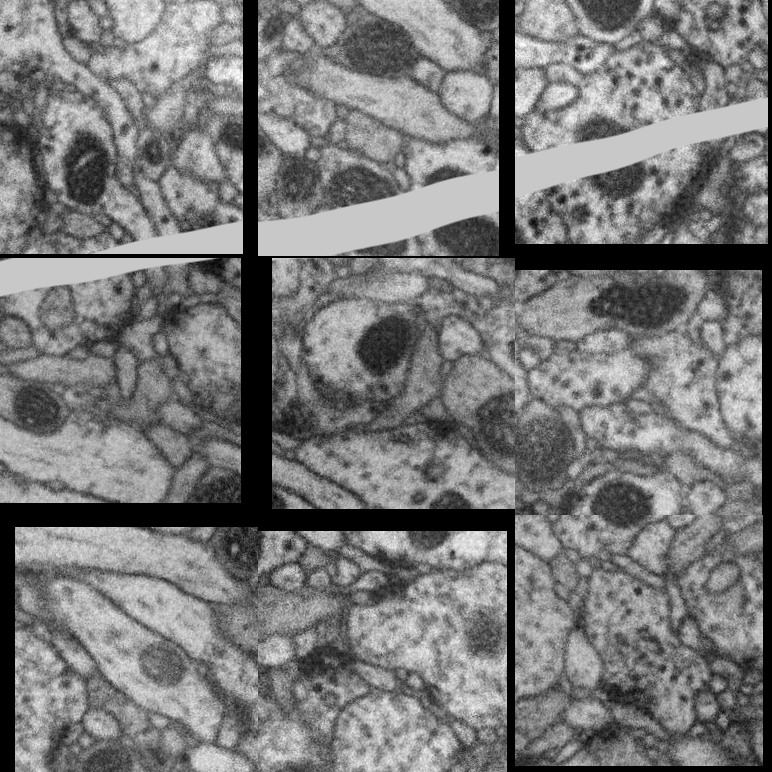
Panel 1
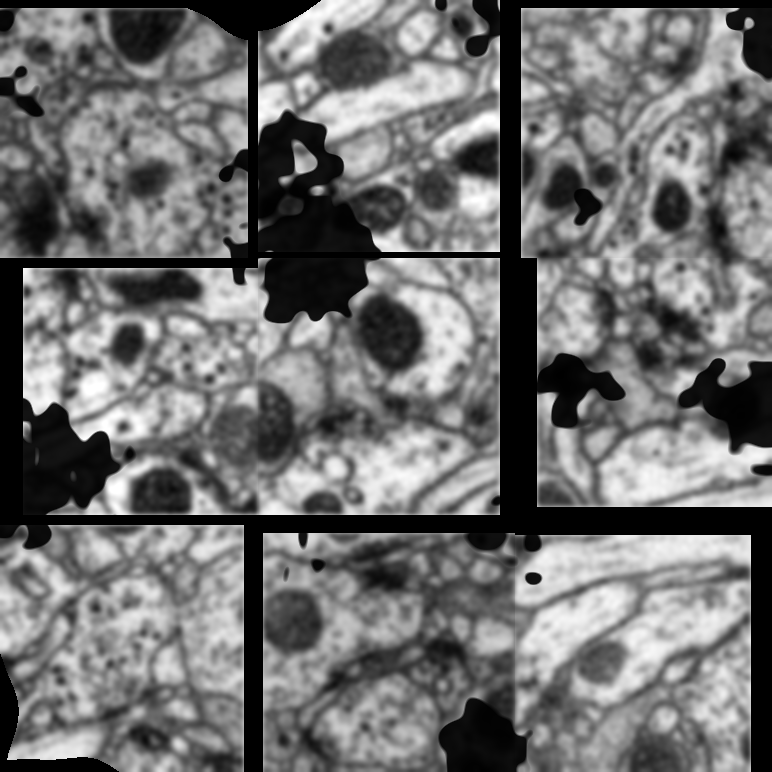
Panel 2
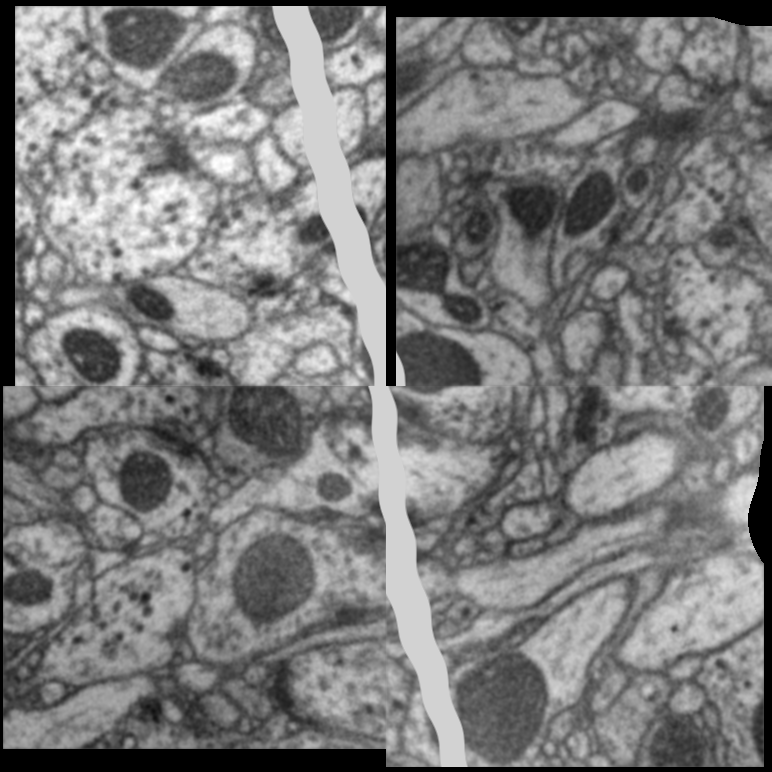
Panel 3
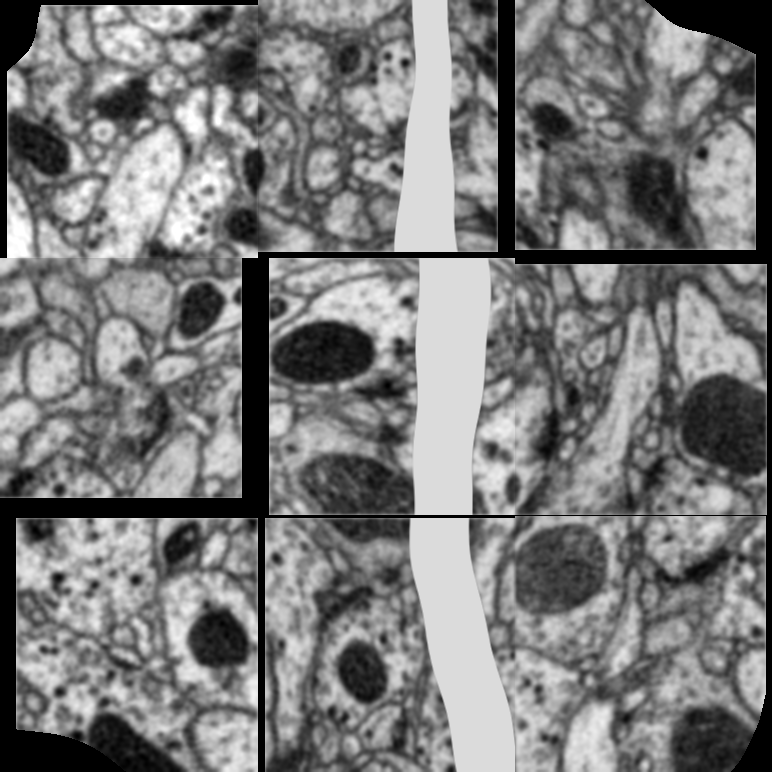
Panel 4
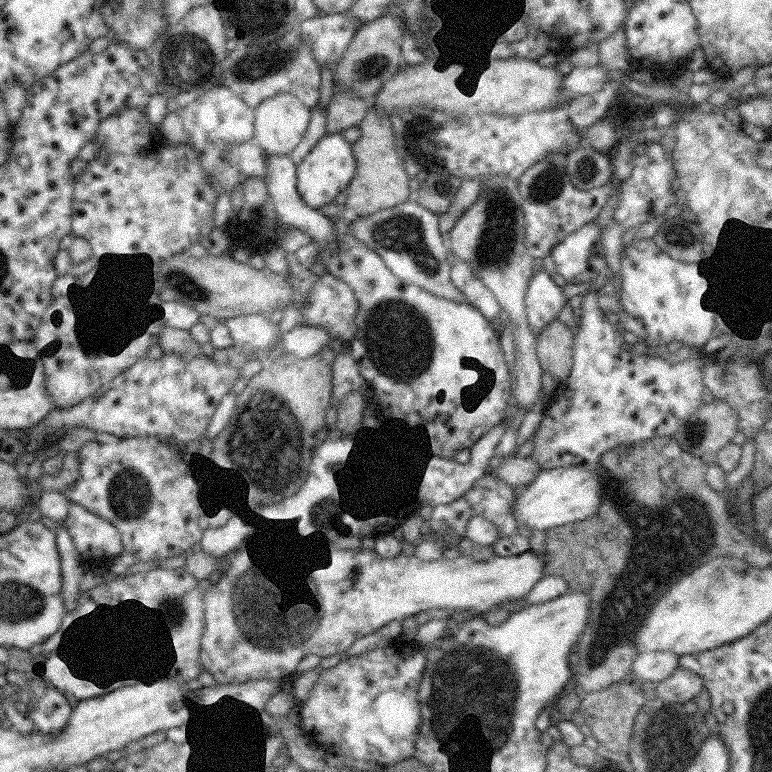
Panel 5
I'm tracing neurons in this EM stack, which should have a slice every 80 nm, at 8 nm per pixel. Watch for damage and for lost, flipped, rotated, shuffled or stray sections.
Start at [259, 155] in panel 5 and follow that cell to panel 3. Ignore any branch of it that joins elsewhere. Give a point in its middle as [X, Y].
[225, 162]

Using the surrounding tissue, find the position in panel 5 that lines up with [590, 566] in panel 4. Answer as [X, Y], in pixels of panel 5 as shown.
[292, 634]

